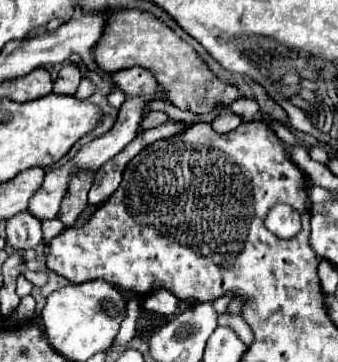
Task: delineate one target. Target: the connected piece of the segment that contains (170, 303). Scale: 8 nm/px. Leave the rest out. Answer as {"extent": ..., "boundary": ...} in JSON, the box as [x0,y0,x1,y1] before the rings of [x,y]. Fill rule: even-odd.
{"extent":[142,289,178,315],"boundary":[[[158,289],[156,293],[148,295],[142,303],[144,311],[150,311],[150,313],[158,313],[158,315],[172,315],[174,309],[178,305],[178,299],[172,297],[172,293],[164,291],[164,289]]]}

